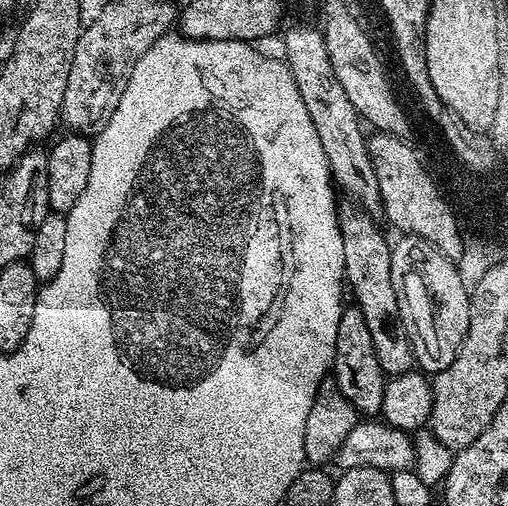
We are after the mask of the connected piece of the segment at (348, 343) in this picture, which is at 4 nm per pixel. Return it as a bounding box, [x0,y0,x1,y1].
[330,305,386,417]

